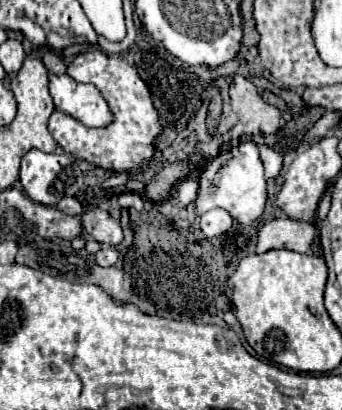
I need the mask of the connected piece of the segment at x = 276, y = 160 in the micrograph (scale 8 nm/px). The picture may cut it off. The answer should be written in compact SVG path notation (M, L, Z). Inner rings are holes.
M260 146L260 160L266 170L266 178L276 178L282 168L282 156L274 152L270 146Z

